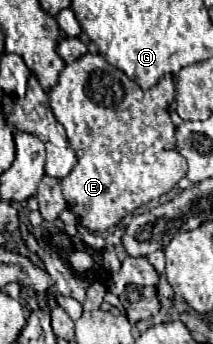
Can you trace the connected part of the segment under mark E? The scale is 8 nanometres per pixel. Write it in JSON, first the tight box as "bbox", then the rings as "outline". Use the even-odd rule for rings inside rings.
{"bbox":[49,53,187,231],"outline":[[[87,53],[61,71],[59,83],[49,91],[49,105],[55,119],[67,129],[67,139],[77,153],[77,167],[61,181],[61,187],[69,209],[83,227],[89,231],[107,231],[137,207],[171,191],[185,177],[187,161],[175,151],[175,125],[169,117],[173,99],[175,83],[171,75],[163,75],[151,89],[141,89],[99,53]]]}

